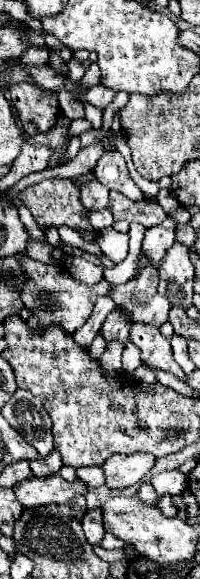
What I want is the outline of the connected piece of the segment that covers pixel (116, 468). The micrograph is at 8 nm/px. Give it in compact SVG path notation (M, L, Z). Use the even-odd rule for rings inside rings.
M149 453L113 455L103 465L107 487L123 489L123 487L139 485L153 465L155 465L155 455L149 455Z

